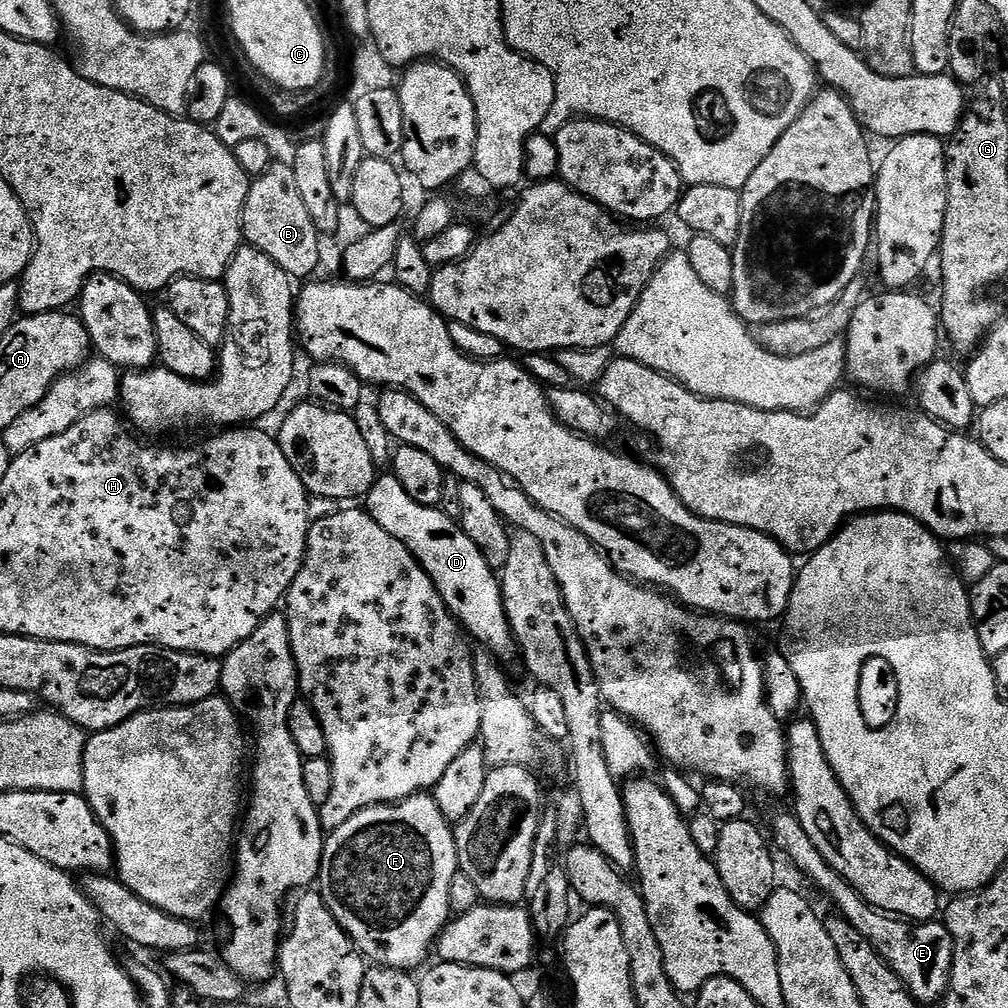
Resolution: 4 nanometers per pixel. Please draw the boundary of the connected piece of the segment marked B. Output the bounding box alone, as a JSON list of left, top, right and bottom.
[242,162,321,278]

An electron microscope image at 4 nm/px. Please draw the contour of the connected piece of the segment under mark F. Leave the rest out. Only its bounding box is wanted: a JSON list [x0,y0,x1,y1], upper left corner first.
[318,794,457,970]

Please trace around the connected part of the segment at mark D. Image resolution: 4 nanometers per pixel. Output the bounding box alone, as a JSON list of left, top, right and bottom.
[366,474,518,662]

